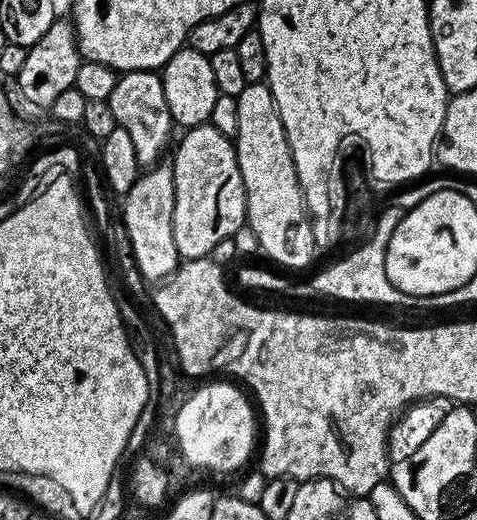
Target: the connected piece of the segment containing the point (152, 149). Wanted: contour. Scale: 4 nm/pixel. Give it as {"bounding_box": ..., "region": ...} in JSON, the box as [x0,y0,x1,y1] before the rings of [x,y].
{"bounding_box":[107,70,174,169],"region":[[[138,70],[117,75],[114,91],[110,93],[107,102],[114,113],[117,128],[130,134],[134,154],[138,154],[141,169],[153,167],[161,159],[160,151],[167,146],[168,139],[172,136],[172,128],[174,129],[172,115],[166,106],[166,90],[161,73],[156,70]]]}

